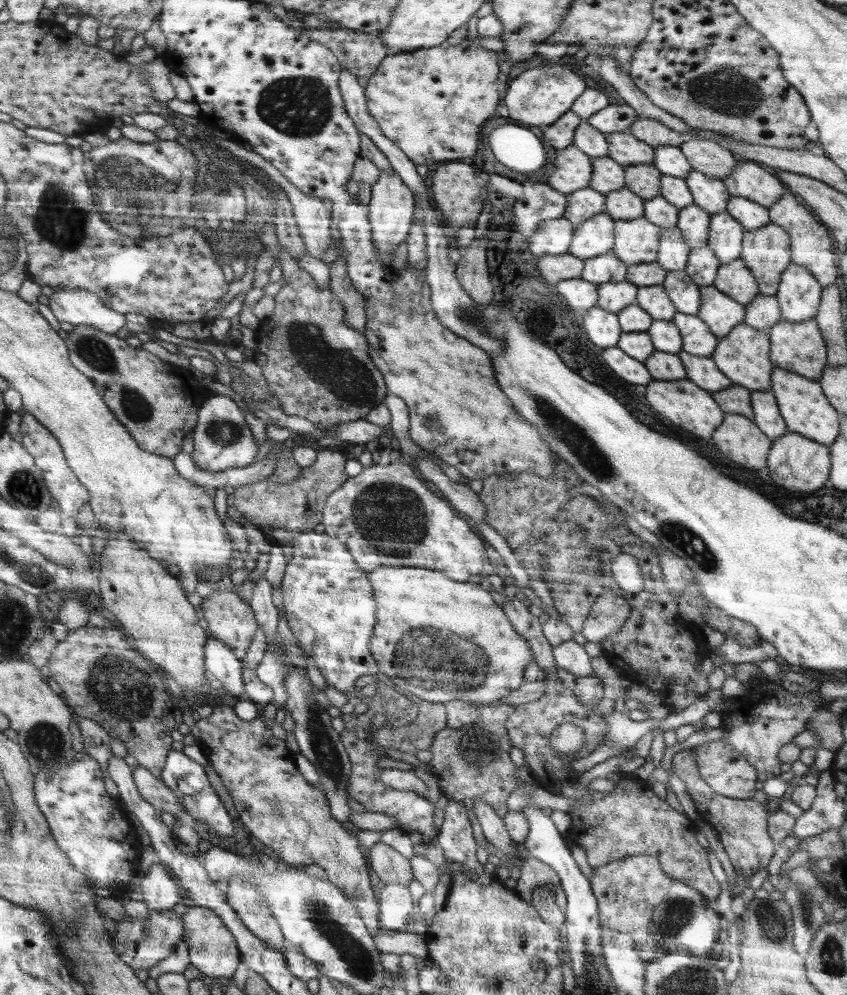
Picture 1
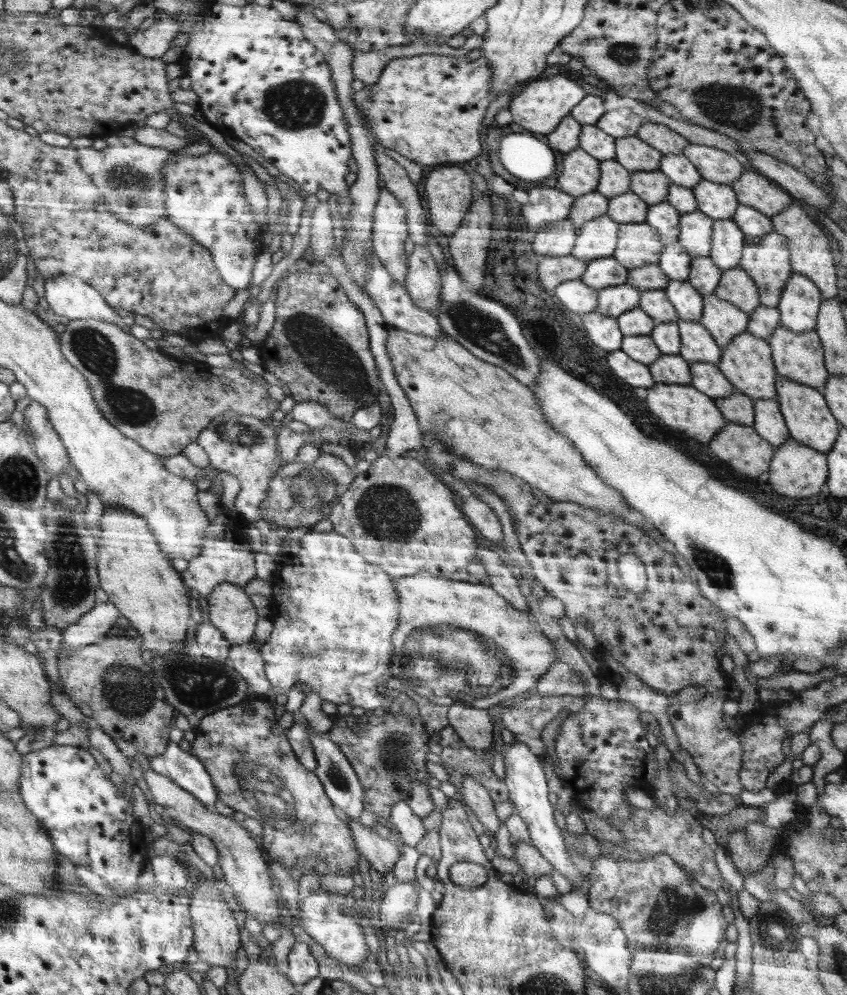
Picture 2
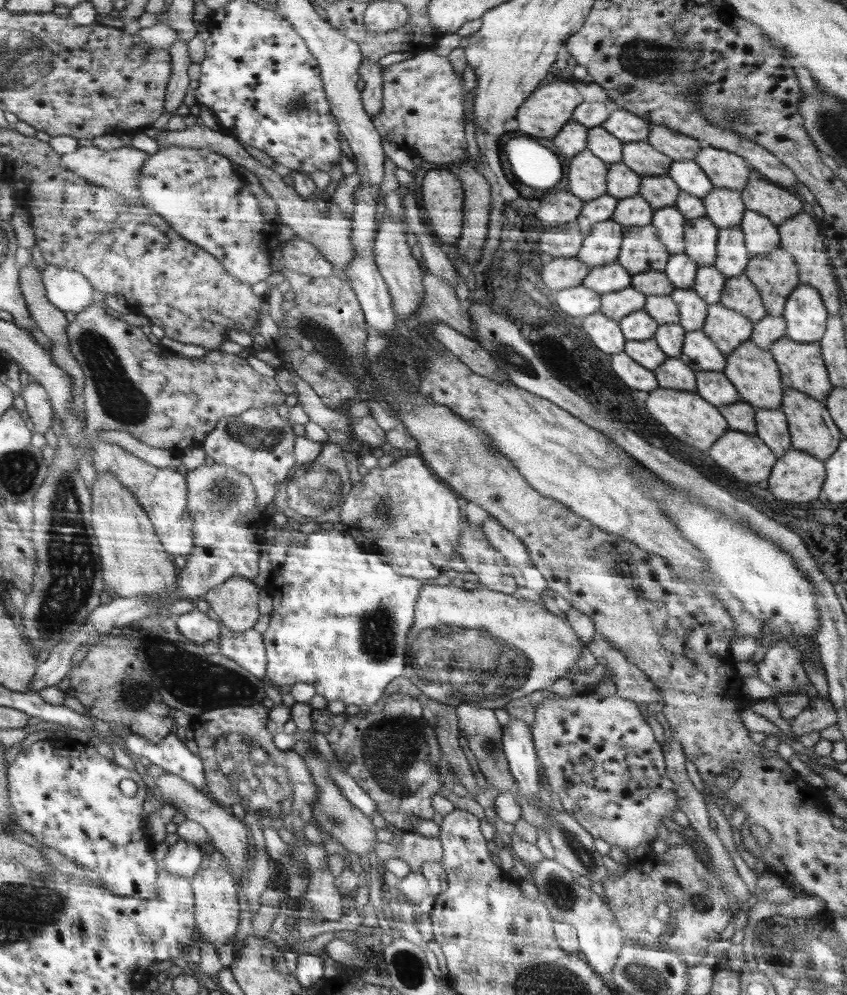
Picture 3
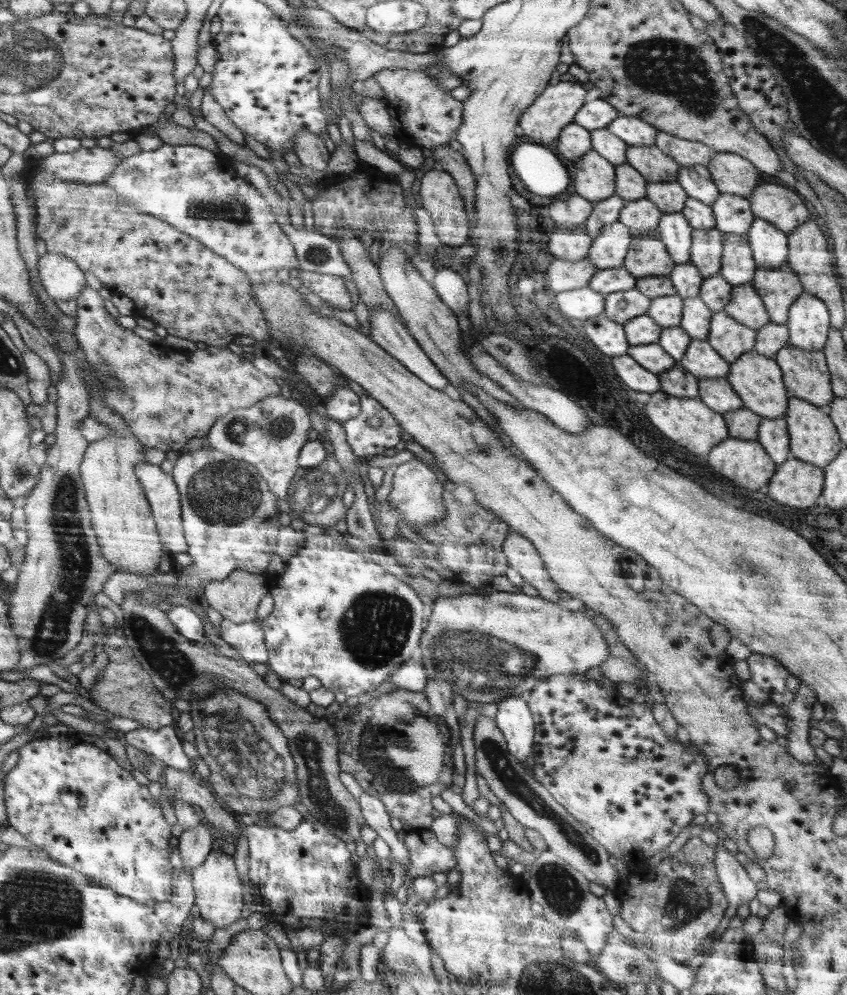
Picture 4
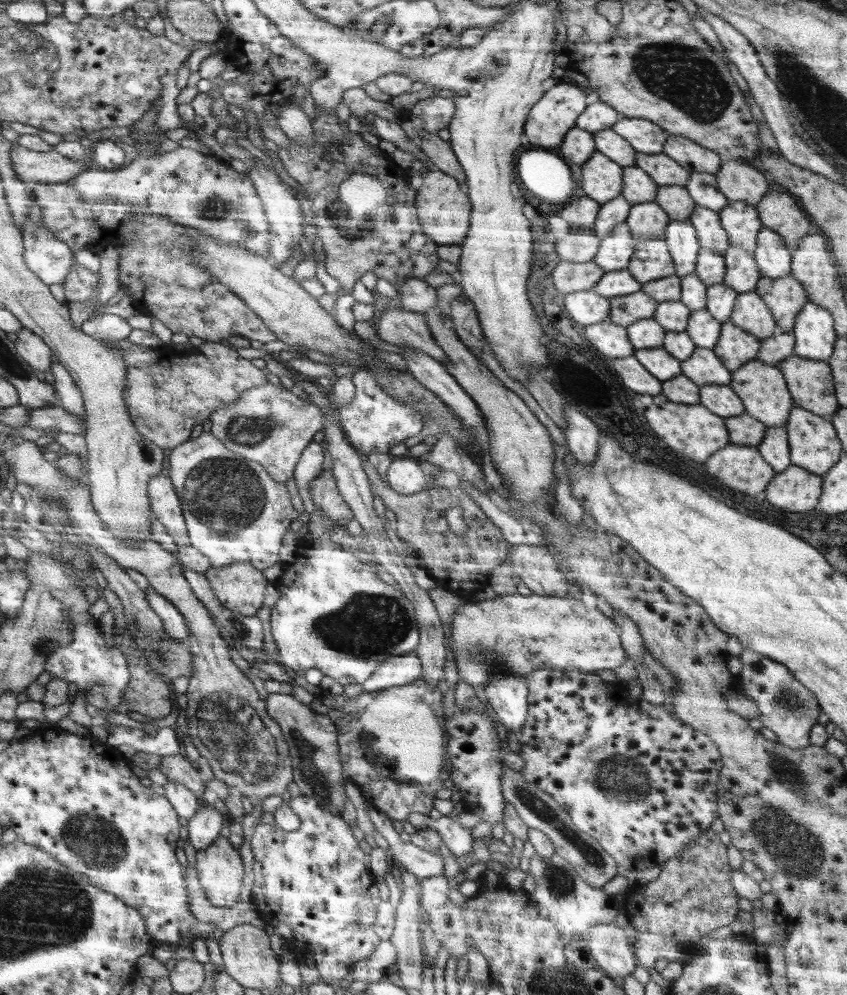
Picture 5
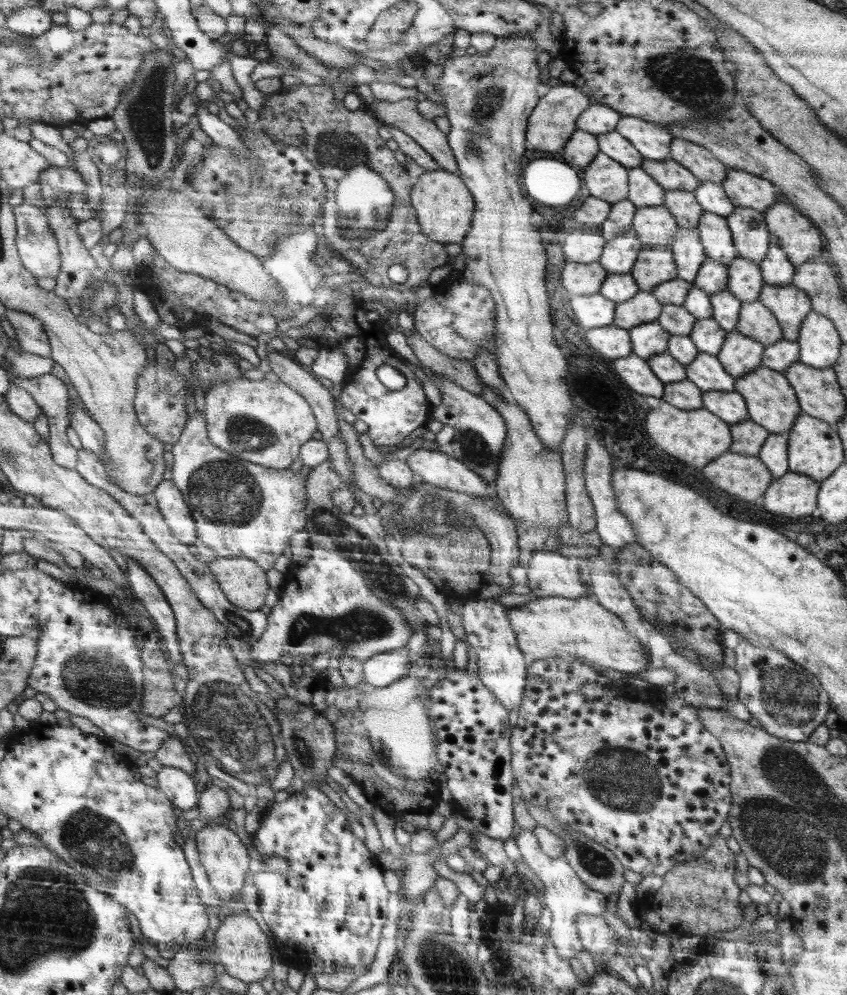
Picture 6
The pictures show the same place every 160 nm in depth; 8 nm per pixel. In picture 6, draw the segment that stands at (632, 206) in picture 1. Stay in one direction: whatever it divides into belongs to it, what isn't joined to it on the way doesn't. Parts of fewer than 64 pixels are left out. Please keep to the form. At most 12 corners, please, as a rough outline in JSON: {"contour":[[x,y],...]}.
{"contour":[[663,205],[637,208],[630,228],[643,246],[668,247],[676,217]]}

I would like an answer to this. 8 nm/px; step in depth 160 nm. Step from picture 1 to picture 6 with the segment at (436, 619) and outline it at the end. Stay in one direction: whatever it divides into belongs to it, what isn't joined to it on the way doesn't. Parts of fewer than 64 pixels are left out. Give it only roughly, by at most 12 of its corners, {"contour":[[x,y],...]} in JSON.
{"contour":[[590,596],[509,609],[530,660],[595,662],[623,673],[651,659]]}

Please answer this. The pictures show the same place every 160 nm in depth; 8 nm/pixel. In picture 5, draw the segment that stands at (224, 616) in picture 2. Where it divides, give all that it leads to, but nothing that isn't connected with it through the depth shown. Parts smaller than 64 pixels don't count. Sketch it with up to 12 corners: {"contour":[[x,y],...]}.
{"contour":[[250,563],[205,572],[221,606],[262,608],[266,578]]}

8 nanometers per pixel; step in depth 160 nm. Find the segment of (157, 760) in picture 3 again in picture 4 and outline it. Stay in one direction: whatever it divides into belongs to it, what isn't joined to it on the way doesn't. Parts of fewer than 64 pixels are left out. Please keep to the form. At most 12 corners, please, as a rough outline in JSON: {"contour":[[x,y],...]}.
{"contour":[[172,725],[132,730],[123,743],[190,771]]}

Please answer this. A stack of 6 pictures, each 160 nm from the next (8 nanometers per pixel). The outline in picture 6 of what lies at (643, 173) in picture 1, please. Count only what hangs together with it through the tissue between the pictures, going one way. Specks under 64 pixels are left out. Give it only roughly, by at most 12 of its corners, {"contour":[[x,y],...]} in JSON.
{"contour":[[665,191],[678,226],[697,228],[704,211],[695,194]]}

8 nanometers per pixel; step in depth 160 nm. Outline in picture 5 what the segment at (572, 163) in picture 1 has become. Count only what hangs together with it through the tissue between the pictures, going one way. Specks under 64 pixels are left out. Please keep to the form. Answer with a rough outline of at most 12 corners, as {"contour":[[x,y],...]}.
{"contour":[[595,153],[582,165],[586,197],[605,203],[624,191],[624,168]]}

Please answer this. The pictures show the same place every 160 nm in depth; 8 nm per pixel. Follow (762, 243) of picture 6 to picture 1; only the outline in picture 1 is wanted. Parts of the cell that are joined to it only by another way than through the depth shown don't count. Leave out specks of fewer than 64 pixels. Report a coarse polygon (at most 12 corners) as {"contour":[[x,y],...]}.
{"contour":[[691,170],[693,202],[711,215],[727,210],[724,180]]}

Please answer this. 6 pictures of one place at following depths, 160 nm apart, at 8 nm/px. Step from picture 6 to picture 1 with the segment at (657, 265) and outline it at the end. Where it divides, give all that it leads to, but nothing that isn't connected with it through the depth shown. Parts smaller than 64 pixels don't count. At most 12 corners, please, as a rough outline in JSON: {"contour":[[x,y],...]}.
{"contour":[[617,220],[612,252],[626,267],[655,262],[663,231]]}

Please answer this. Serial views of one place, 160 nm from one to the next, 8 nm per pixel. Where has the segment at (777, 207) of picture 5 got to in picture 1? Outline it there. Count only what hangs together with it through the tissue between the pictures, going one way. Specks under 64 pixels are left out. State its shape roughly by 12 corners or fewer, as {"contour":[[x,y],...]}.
{"contour":[[754,161],[738,162],[725,181],[732,196],[767,209],[782,182]]}

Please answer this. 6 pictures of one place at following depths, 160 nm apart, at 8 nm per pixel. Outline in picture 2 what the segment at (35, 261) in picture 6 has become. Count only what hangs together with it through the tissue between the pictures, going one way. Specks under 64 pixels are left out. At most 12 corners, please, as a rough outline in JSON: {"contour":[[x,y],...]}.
{"contour":[[76,276],[44,286],[50,309],[74,320],[116,324],[120,316]]}

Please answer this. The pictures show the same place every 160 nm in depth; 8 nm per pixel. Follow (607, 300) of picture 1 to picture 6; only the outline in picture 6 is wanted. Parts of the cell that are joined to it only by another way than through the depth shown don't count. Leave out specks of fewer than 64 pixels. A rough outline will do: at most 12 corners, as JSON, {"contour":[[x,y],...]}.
{"contour":[[648,291],[616,303],[613,324],[630,329],[660,317]]}

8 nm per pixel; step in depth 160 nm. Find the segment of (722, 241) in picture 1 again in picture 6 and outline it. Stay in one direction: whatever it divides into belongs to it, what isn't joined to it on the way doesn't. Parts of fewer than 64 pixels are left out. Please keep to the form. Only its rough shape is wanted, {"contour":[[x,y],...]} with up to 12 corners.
{"contour":[[737,257],[727,290],[742,303],[759,301],[761,268]]}

